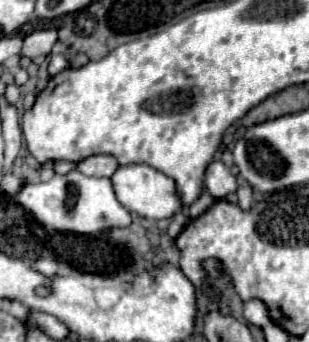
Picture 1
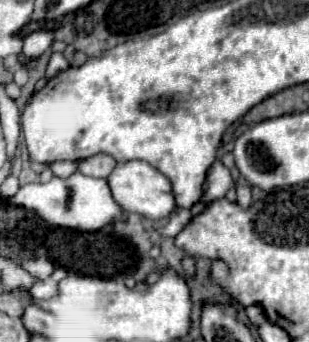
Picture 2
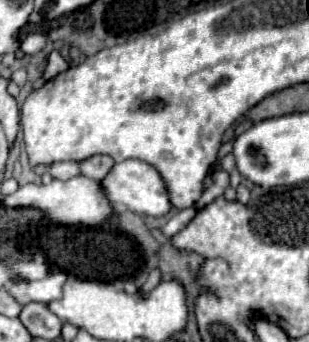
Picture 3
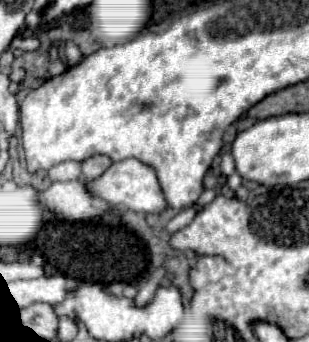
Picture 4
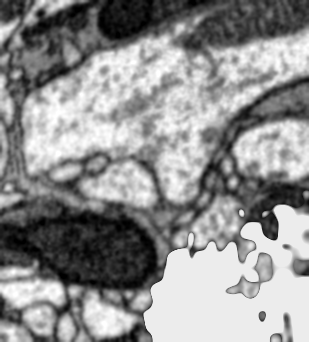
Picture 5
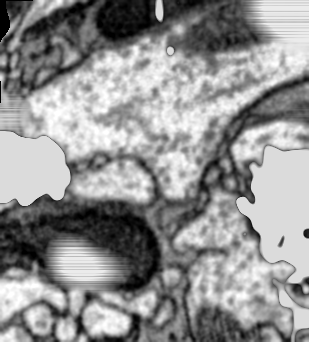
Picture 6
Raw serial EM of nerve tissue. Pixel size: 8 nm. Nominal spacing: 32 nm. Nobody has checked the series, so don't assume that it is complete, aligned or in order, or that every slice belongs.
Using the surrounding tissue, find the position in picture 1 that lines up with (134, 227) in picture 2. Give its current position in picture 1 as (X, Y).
(134, 227)

